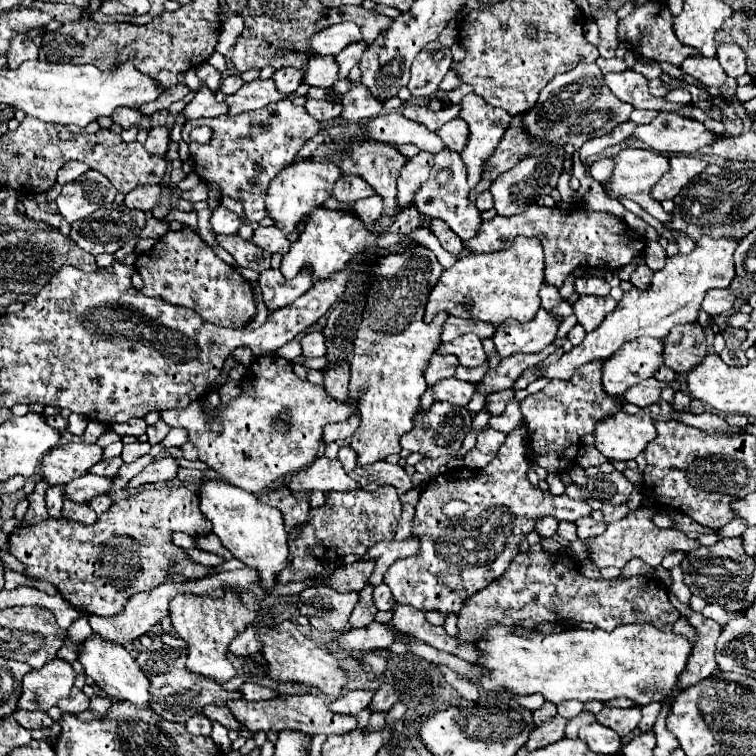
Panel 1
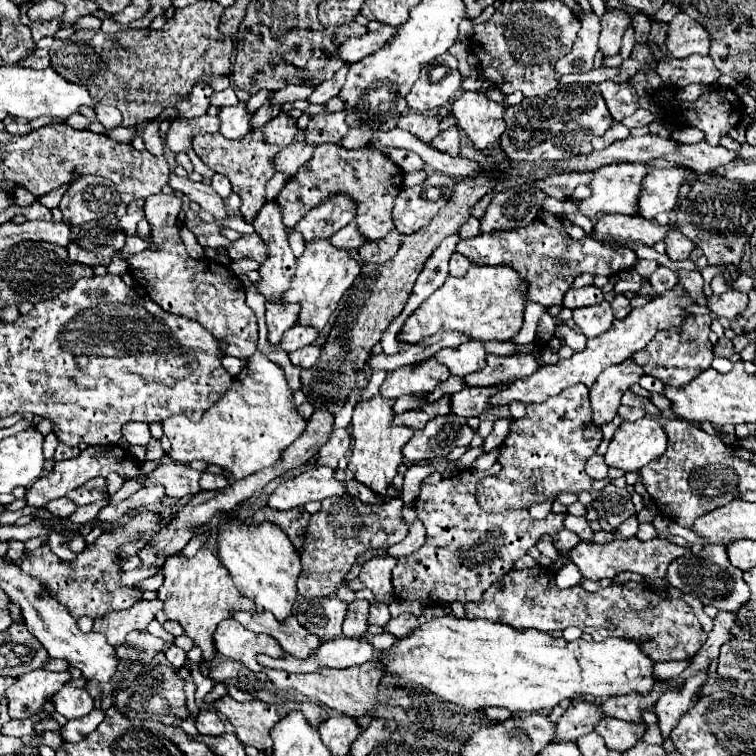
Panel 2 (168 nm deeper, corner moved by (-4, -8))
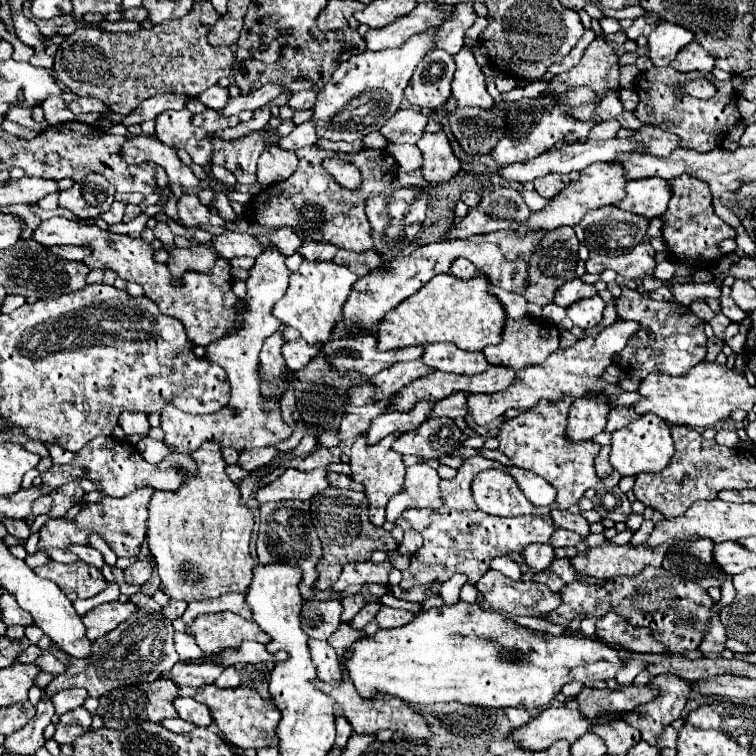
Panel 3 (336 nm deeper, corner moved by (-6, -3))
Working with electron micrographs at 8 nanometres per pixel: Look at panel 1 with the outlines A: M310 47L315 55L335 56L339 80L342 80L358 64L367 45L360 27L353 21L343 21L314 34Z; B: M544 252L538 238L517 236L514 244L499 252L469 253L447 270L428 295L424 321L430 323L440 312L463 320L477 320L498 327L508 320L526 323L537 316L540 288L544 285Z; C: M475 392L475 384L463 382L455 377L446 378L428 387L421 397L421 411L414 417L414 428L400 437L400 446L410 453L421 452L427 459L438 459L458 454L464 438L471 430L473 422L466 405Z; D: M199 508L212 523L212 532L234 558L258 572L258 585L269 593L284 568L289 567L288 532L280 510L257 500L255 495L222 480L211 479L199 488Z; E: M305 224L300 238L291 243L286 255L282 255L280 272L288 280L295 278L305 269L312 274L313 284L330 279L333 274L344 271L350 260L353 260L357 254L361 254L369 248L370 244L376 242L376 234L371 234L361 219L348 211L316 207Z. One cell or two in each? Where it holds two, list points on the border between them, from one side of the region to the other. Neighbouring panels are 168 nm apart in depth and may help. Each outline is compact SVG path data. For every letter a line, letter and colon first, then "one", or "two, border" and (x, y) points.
A: two, border (363, 40), (349, 43), (335, 57)
B: one
C: two, border (465, 407), (445, 401), (434, 401), (425, 410), (422, 410)
D: one
E: one

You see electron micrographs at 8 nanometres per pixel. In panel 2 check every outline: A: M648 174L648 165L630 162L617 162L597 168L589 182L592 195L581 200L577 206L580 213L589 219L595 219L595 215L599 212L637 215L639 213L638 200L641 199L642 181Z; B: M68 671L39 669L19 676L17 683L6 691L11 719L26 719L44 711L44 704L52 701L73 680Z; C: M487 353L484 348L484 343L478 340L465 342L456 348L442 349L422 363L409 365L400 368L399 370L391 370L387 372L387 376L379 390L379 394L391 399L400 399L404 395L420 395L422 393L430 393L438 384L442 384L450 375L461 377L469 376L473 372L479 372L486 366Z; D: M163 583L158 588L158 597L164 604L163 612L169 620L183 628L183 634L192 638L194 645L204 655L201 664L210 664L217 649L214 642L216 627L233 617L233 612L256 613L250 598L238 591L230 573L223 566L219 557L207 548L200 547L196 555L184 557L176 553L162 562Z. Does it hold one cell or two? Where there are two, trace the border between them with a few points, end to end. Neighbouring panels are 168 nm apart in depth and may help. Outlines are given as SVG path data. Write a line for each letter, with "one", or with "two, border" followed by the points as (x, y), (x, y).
A: one
B: one
C: two, border (433, 356), (440, 363), (443, 363), (451, 374)
D: one

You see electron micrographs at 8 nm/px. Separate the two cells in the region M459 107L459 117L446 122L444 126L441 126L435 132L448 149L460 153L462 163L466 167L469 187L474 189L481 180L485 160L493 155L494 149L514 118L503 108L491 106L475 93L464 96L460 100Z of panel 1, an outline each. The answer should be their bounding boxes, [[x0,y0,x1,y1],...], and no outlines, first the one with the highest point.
[[459,93,514,189],[435,117,469,152]]

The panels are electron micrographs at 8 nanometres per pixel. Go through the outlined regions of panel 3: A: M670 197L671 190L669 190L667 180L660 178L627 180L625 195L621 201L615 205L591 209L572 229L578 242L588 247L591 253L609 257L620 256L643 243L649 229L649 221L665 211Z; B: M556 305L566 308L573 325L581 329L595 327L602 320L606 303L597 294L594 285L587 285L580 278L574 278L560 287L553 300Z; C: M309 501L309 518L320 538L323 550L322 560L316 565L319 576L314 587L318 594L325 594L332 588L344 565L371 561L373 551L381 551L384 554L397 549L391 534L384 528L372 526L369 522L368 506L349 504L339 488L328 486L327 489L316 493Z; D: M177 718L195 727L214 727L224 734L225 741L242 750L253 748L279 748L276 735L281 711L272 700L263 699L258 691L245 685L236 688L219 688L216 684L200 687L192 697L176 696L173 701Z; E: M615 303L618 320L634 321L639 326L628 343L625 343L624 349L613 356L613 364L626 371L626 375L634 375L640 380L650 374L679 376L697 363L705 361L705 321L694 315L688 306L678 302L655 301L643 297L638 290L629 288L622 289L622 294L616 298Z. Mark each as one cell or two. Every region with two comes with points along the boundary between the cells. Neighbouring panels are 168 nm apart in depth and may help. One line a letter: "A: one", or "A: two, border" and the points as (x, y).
A: two, border (614, 205), (621, 210), (628, 210), (637, 214), (648, 221)
B: two, border (597, 294), (579, 298), (566, 308)
C: one
D: two, border (192, 698), (201, 702), (207, 708), (211, 715), (213, 726)
E: one

